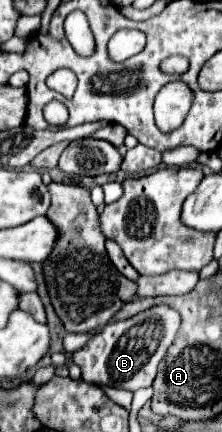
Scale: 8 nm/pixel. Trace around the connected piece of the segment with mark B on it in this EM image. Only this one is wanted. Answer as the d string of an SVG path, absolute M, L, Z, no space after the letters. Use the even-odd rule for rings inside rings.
M158 304L140 314L134 314L132 318L120 322L108 322L102 328L102 332L92 334L80 350L72 352L70 360L80 366L84 382L136 392L140 388L152 386L154 376L158 372L158 362L174 342L178 326L180 326L180 314L170 306ZM140 324L142 324L142 338L134 334L134 328L138 328Z

